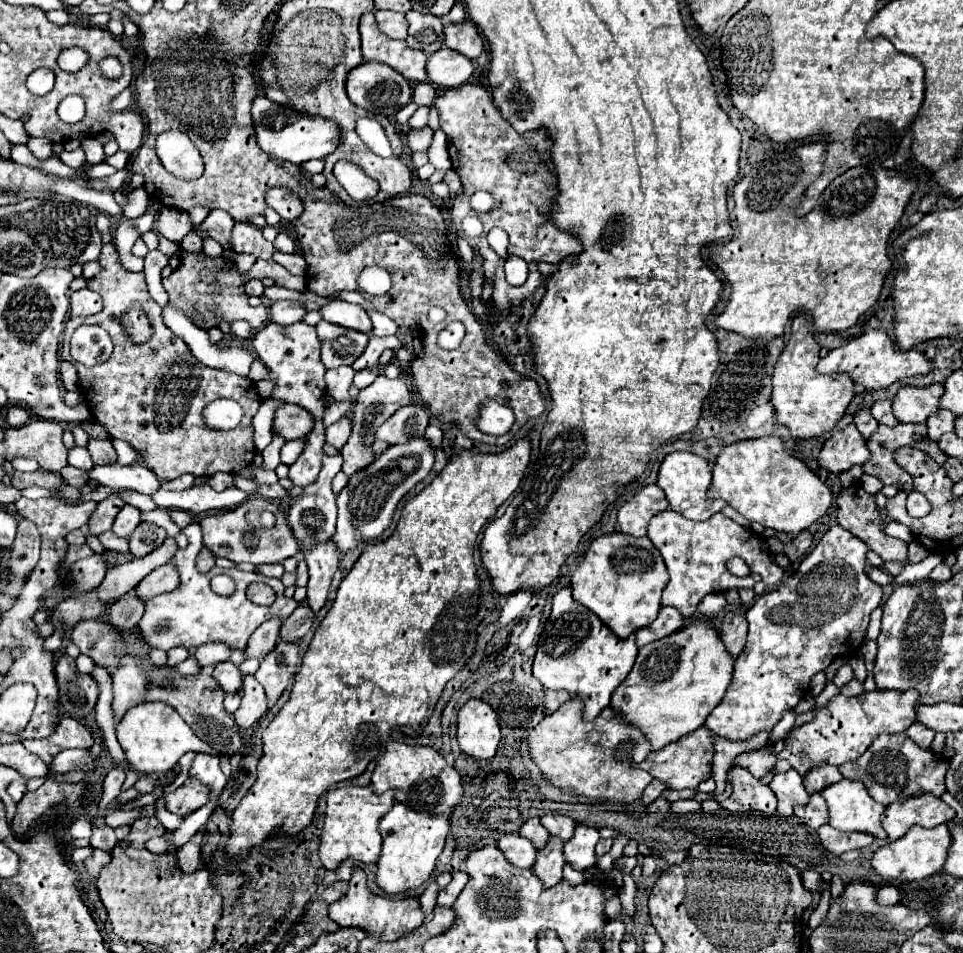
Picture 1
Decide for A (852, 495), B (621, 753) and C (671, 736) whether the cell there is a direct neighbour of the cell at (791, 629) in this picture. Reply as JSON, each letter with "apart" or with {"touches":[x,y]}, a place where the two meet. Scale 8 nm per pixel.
{"A":{"touches":[853,534]},"B":"apart","C":{"touches":[724,693]}}

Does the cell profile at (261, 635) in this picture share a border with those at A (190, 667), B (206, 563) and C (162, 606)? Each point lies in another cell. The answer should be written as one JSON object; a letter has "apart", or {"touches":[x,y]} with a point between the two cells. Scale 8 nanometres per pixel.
{"A":"apart","B":"apart","C":{"touches":[257,628]}}

